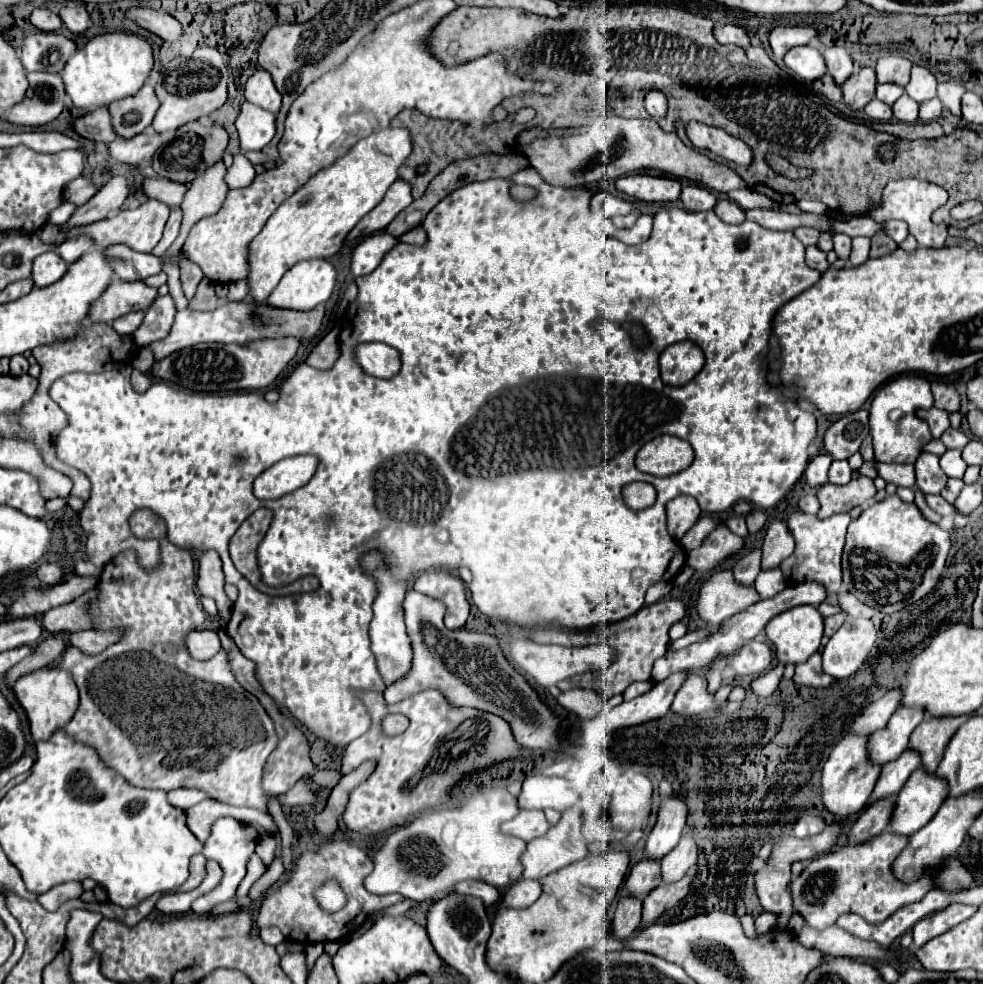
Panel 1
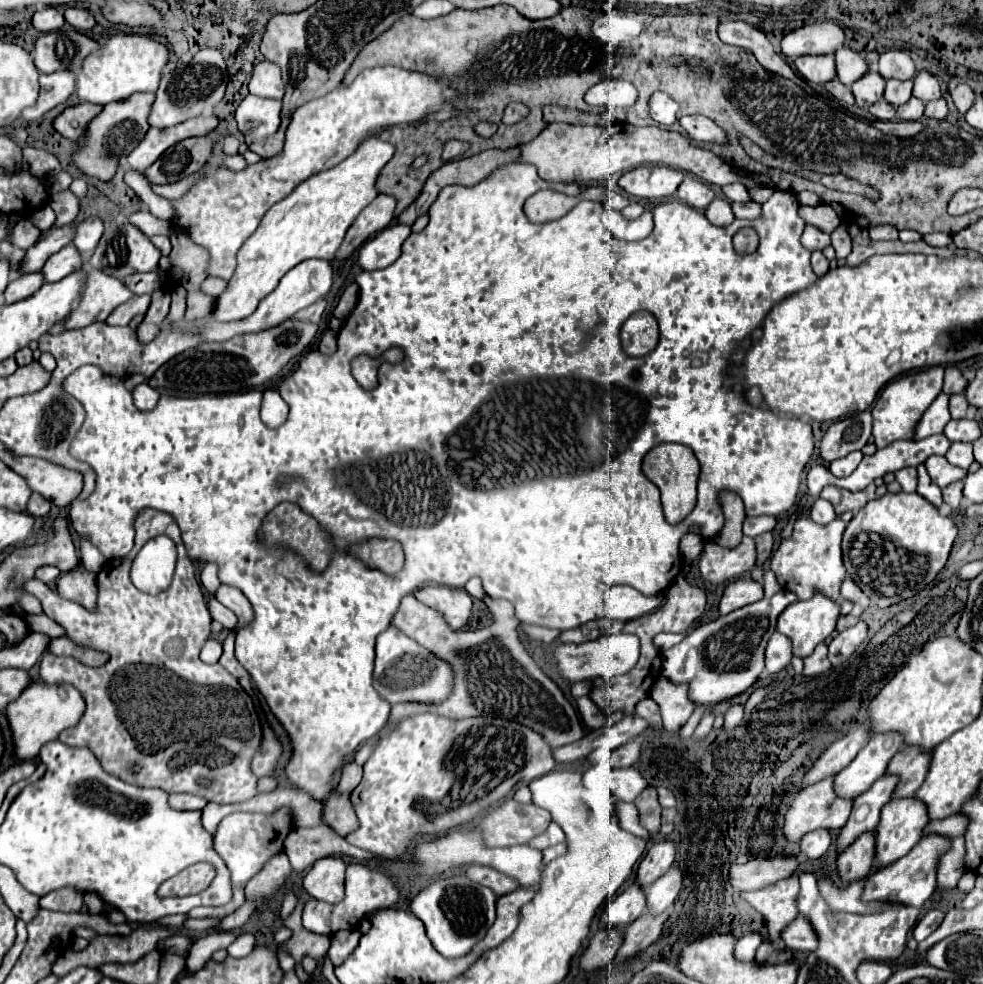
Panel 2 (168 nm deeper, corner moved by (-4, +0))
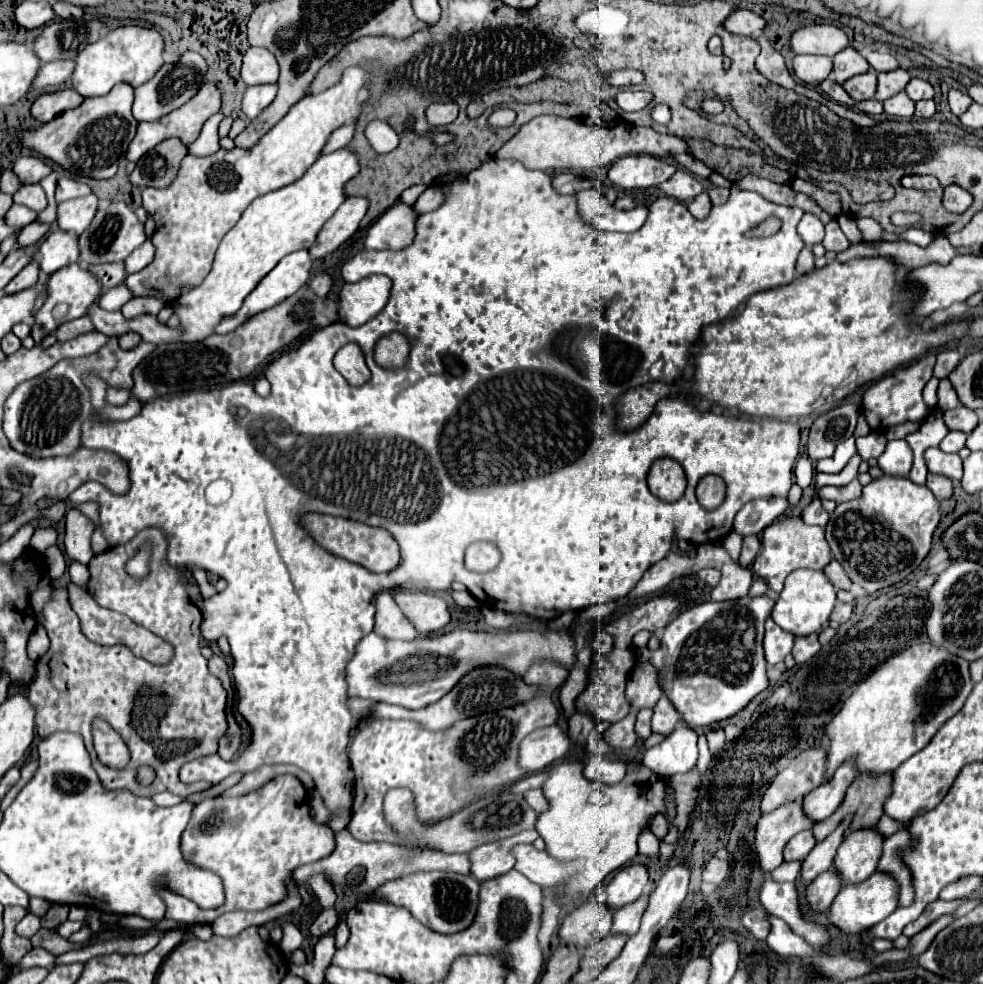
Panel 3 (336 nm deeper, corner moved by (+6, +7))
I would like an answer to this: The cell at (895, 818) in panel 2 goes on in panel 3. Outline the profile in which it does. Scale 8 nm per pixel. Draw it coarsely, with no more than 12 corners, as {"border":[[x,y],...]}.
{"border":[[875,829],[843,839],[833,861],[843,885],[875,873],[883,837]]}

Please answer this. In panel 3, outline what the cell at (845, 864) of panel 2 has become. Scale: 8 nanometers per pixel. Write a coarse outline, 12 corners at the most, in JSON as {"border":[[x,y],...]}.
{"border":[[833,869],[807,887],[809,911],[825,913],[841,889]]}

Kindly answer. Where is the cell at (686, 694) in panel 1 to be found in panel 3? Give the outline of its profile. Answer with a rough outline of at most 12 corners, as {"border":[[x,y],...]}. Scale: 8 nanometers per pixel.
{"border":[[663,695],[653,707],[651,731],[671,735],[681,721]]}

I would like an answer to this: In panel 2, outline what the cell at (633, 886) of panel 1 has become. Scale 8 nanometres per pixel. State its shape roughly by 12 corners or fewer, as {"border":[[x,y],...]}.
{"border":[[633,882],[617,896],[605,924],[627,926],[647,908],[645,888]]}

